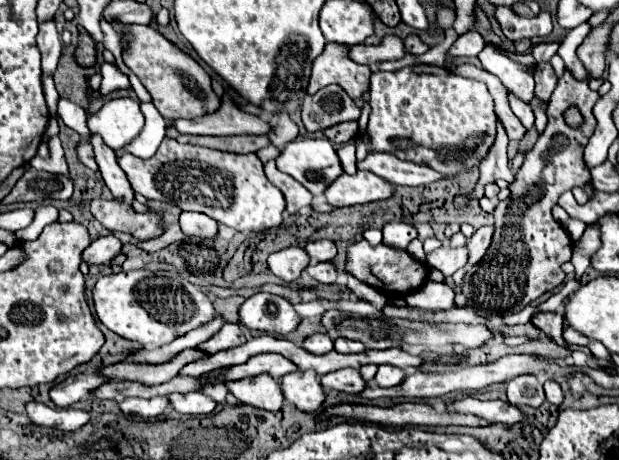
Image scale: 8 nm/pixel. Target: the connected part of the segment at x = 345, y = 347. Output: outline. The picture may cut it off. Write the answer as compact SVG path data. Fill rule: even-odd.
M336 338L334 340L334 350L340 354L356 354L356 352L364 352L366 346L362 342L354 342L354 340L346 340L346 338Z

